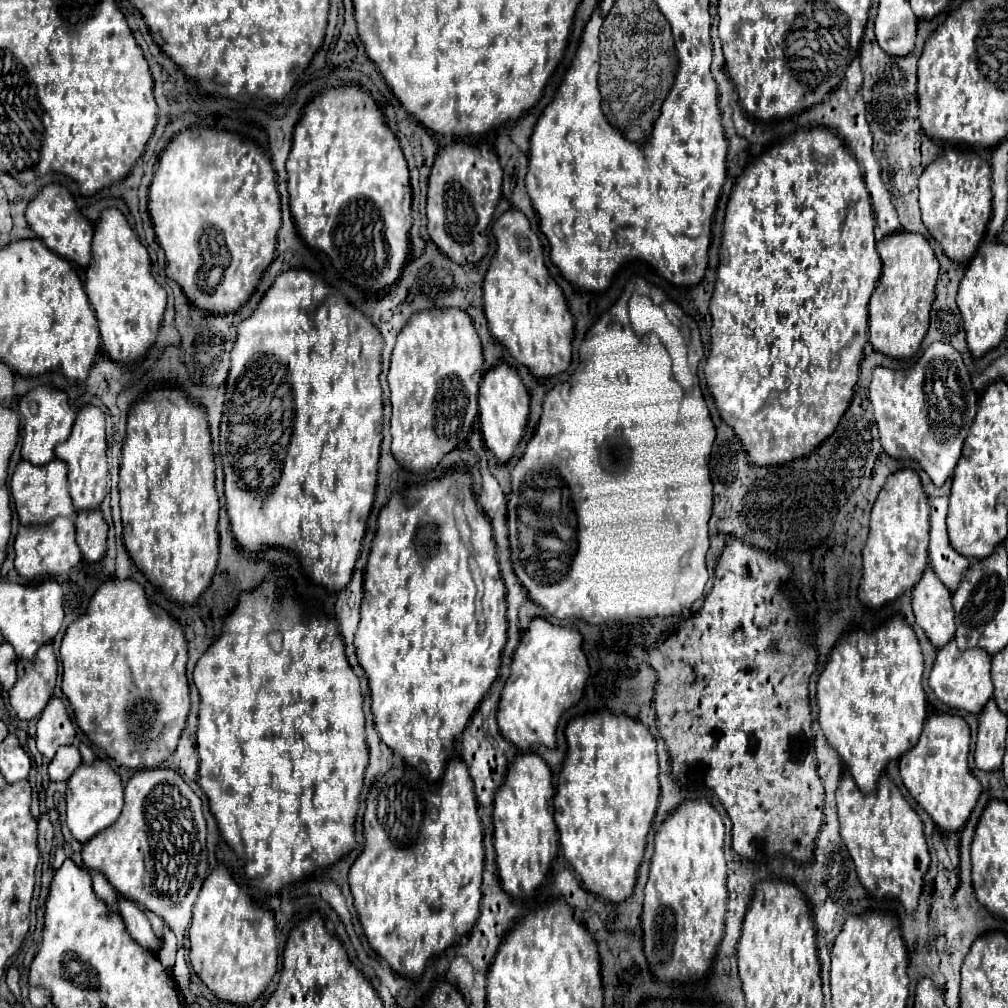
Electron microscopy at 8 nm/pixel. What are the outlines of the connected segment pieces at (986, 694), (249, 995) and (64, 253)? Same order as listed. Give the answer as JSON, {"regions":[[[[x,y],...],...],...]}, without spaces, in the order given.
{"regions":[[[[954,640],[948,642],[944,648],[938,650],[938,658],[930,672],[930,688],[934,690],[938,700],[944,702],[946,706],[966,710],[978,716],[994,692],[994,686],[990,680],[988,654],[984,654],[984,650],[968,650],[968,654],[964,654],[962,650],[958,650]]],[[[220,866],[210,872],[204,880],[204,886],[194,902],[194,914],[190,924],[190,964],[198,978],[210,988],[210,992],[220,1000],[234,1006],[250,1006],[254,1004],[264,990],[268,988],[270,980],[278,970],[278,942],[276,942],[276,922],[274,916],[266,908],[258,908],[242,888],[232,880],[230,872]]],[[[48,184],[44,186],[38,196],[28,204],[26,210],[26,220],[30,224],[30,228],[36,232],[36,236],[54,252],[60,254],[62,258],[66,258],[68,262],[80,266],[80,268],[88,268],[90,266],[90,258],[92,258],[92,236],[94,236],[94,226],[80,214],[80,210],[76,210],[76,202],[72,198],[72,194],[60,186],[60,184]]]]}

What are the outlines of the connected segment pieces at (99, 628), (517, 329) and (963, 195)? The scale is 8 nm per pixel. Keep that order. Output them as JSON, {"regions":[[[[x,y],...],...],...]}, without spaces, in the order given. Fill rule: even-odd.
{"regions":[[[[110,578],[106,580],[94,594],[94,598],[88,604],[88,610],[84,616],[80,616],[76,622],[72,622],[62,638],[62,646],[60,646],[60,656],[62,656],[62,666],[64,666],[64,674],[62,674],[62,692],[70,702],[70,708],[74,710],[76,716],[76,724],[82,728],[82,732],[98,746],[102,748],[110,758],[114,758],[120,766],[132,768],[132,770],[146,770],[146,768],[156,768],[160,766],[178,746],[178,738],[186,726],[186,718],[190,712],[190,690],[188,690],[188,680],[186,680],[186,660],[188,660],[188,644],[184,642],[184,634],[180,634],[180,624],[170,618],[160,606],[150,604],[144,588],[134,582],[134,580],[116,580]]],[[[508,210],[494,224],[498,250],[484,278],[484,312],[496,342],[500,342],[532,376],[550,378],[568,370],[572,362],[574,322],[562,290],[548,274],[542,244],[530,230],[528,218]]],[[[948,148],[940,158],[936,158],[936,162],[932,162],[932,166],[928,166],[928,170],[924,170],[924,174],[920,176],[920,212],[922,212],[922,222],[928,228],[930,236],[942,246],[944,254],[958,264],[966,264],[974,258],[986,226],[990,222],[992,216],[992,176],[990,176],[990,166],[982,166],[980,164],[980,156],[972,150],[964,150],[964,148]]]]}

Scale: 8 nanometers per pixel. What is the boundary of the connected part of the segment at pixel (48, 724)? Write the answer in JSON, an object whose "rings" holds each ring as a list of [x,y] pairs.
{"rings":[[[52,698],[40,714],[38,732],[36,732],[36,746],[46,758],[54,758],[60,746],[70,746],[74,742],[76,730],[66,712],[62,700]]]}

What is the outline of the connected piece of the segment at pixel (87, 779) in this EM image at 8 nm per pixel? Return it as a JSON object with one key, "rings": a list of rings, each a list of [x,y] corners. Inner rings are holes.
{"rings":[[[96,760],[94,764],[80,764],[68,778],[66,788],[66,824],[78,842],[88,842],[98,832],[106,830],[116,822],[122,812],[122,782],[120,776],[110,768],[106,760]]]}

